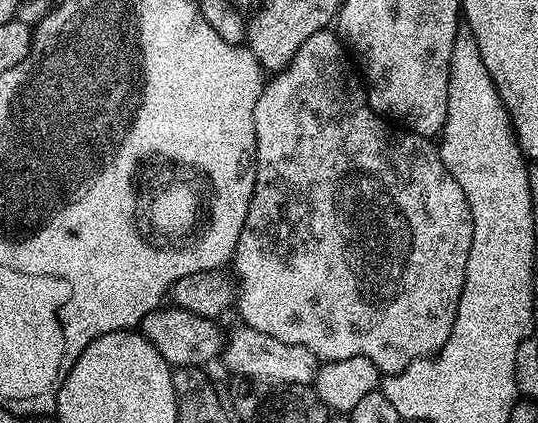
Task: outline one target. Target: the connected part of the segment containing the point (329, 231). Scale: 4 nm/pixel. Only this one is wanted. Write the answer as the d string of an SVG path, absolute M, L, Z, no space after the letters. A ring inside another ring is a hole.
M328 28L328 29L325 29L325 30L318 30L318 31L317 31L317 32L313 32L313 36L309 36L309 40L305 40L305 44L301 44L301 48L297 48L297 56L293 56L293 60L292 60L292 61L291 61L291 62L290 62L290 63L289 63L289 64L288 64L288 66L286 66L286 68L285 68L285 69L284 69L284 70L280 70L280 71L278 71L278 73L276 73L276 74L275 74L275 75L274 75L274 77L272 77L272 78L275 78L275 79L273 79L273 80L272 80L272 82L271 82L271 79L270 79L270 81L268 81L268 82L267 82L267 83L266 83L266 85L264 85L264 87L263 87L263 91L262 91L262 92L261 92L261 96L260 96L260 97L259 97L259 99L258 99L258 100L257 100L257 108L253 108L253 128L254 128L254 129L255 129L255 187L254 187L254 188L253 188L253 196L252 196L252 197L251 197L251 203L250 203L250 204L249 204L249 212L248 212L248 213L247 213L247 215L246 215L246 216L245 216L245 228L241 228L241 236L240 236L240 237L239 237L239 239L238 239L238 240L237 240L237 248L236 248L236 249L235 249L235 256L234 256L234 259L233 259L233 267L234 267L234 266L235 266L235 270L234 270L234 269L233 269L233 278L234 278L234 281L235 281L235 282L236 282L236 283L237 283L237 311L238 311L238 310L239 310L239 314L240 314L240 316L241 316L241 317L243 317L243 318L240 318L240 319L241 319L241 322L242 322L242 325L245 325L245 326L248 326L248 327L249 327L249 328L253 328L253 329L254 329L254 330L256 330L256 331L257 331L257 332L265 332L265 336L273 336L273 340L281 340L281 341L282 341L282 342L284 342L284 343L285 343L285 344L301 344L301 348L309 348L309 352L313 352L313 353L314 353L314 354L315 354L315 357L316 357L316 358L318 358L318 359L320 359L320 360L322 360L322 361L323 361L323 362L336 362L336 361L337 361L337 360L349 360L349 356L365 356L365 360L373 360L373 364L374 364L374 365L375 365L375 367L376 367L376 368L378 368L378 369L379 369L379 372L380 372L380 375L383 375L383 376L386 376L386 375L389 375L389 374L400 374L400 373L401 373L401 372L402 372L402 370L404 370L404 369L405 369L405 368L409 368L409 364L413 364L413 363L414 363L414 362L416 362L416 360L418 360L418 359L419 359L419 358L429 358L429 357L432 357L432 356L434 356L434 355L436 355L436 354L438 354L438 352L439 352L439 349L440 349L440 348L441 348L441 347L442 347L442 346L443 346L443 345L444 345L444 344L445 344L445 340L449 340L449 332L453 332L453 320L454 320L454 319L455 319L455 317L456 317L456 316L457 316L457 304L458 304L458 303L459 303L459 297L460 297L460 296L461 296L461 292L462 292L462 291L463 291L463 285L464 285L464 284L465 284L465 264L469 264L469 248L470 248L470 247L471 247L471 245L472 245L472 244L473 244L473 220L472 220L472 216L471 216L471 213L470 213L470 212L469 212L469 202L468 202L468 201L467 201L467 200L465 200L465 192L461 192L461 184L457 184L457 180L453 180L453 176L452 176L452 175L451 175L451 173L450 173L450 172L449 172L449 168L445 168L445 164L444 164L444 163L443 163L443 161L442 161L442 160L441 160L441 156L440 156L440 155L439 155L439 148L438 148L438 145L436 145L436 143L435 143L435 142L434 142L434 141L432 141L432 139L429 139L429 138L422 138L422 137L421 137L421 136L420 136L420 134L412 134L412 133L411 133L411 131L410 131L410 130L408 130L408 129L406 129L406 128L396 128L396 127L395 127L395 126L394 126L394 125L392 125L392 123L391 123L391 122L390 122L390 121L388 121L388 119L386 119L386 118L384 118L384 117L383 117L383 115L381 115L381 114L376 114L376 112L375 112L375 110L374 110L374 108L373 108L373 107L372 107L372 106L371 106L371 105L370 105L370 104L369 104L369 103L368 103L368 102L367 102L367 95L366 95L366 93L365 93L365 90L364 90L364 87L363 87L363 86L362 86L362 85L361 85L361 82L360 82L360 79L359 79L359 78L358 78L358 77L355 77L355 78L356 78L356 79L355 79L355 78L347 78L347 58L348 58L348 62L349 62L349 54L348 54L348 51L347 51L347 50L346 50L346 49L345 49L345 46L344 46L344 43L343 43L343 42L342 42L342 41L341 41L341 39L340 39L340 37L339 37L339 35L338 35L338 33L336 33L336 31L335 31L335 30L334 30L334 29L331 29L331 28Z

